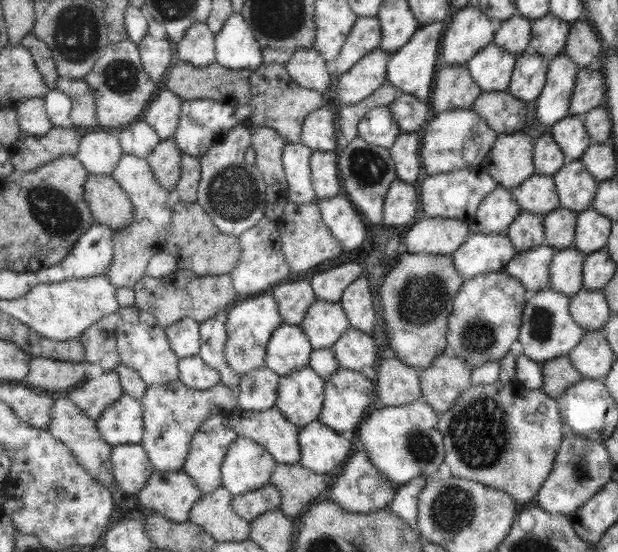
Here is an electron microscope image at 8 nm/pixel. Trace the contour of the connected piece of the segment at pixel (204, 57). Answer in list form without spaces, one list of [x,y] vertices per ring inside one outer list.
[[[194,22],[177,42],[177,56],[197,68],[216,60],[215,35],[206,22]]]

